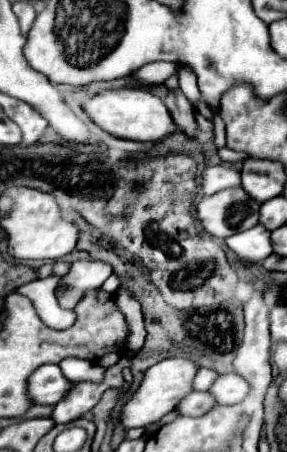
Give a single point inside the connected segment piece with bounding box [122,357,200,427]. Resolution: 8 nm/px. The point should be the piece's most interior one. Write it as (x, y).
(165, 384)

